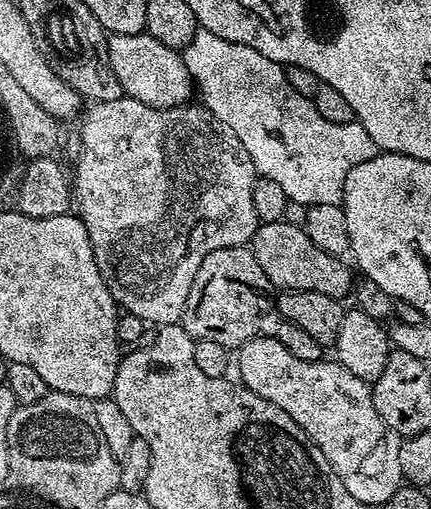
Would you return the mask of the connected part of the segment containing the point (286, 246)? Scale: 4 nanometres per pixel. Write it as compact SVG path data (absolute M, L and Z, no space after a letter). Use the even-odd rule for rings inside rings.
M284 220L257 224L250 248L254 259L258 259L258 264L262 266L266 279L270 279L277 290L294 293L318 291L318 295L330 295L337 299L344 299L347 293L349 296L353 292L353 266L348 266L344 257L335 257L321 251L301 226L291 225Z

